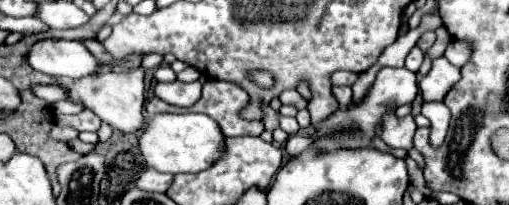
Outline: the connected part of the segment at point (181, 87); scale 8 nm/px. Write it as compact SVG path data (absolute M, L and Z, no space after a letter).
M175 80L171 84L155 84L153 94L167 104L189 108L201 98L201 82L183 84L179 80Z

